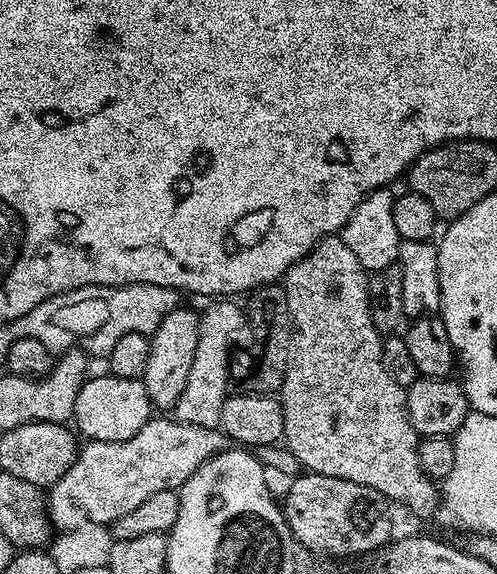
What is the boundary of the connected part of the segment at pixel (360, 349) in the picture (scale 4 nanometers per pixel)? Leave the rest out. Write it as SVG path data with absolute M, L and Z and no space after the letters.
M333 235L321 239L310 252L298 263L288 268L282 278L282 288L288 304L288 316L292 330L292 347L288 359L288 370L284 376L282 387L278 391L278 400L284 416L283 444L296 457L297 466L303 467L309 473L318 475L330 475L334 479L350 479L350 483L362 483L362 487L370 487L378 491L389 502L397 506L405 505L416 517L428 517L438 509L438 485L433 478L429 477L420 466L420 443L421 438L414 431L410 423L410 415L406 407L408 398L405 386L394 383L390 371L384 366L384 343L382 333L376 329L376 322L372 318L372 305L368 300L369 274L354 259L354 251L346 247L346 243L339 236Z

